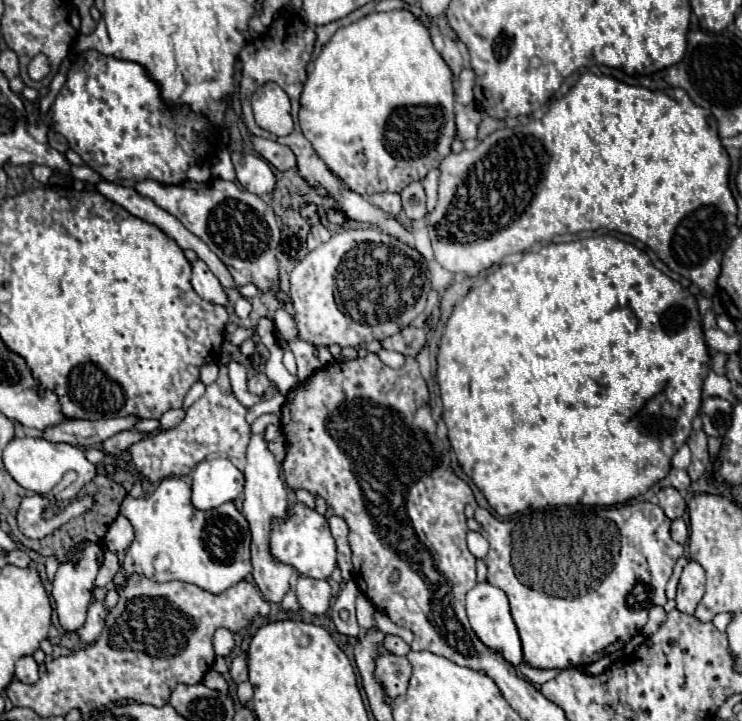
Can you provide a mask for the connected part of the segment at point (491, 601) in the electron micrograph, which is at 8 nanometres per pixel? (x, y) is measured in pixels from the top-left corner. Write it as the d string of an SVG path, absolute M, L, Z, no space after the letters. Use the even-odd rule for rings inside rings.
M478 583L466 595L466 613L468 613L468 619L470 619L470 625L472 625L474 633L478 635L478 639L482 643L486 643L486 647L490 647L492 651L498 651L512 665L522 663L520 637L518 637L516 625L514 625L512 615L510 615L508 597L502 589L490 585L490 583Z

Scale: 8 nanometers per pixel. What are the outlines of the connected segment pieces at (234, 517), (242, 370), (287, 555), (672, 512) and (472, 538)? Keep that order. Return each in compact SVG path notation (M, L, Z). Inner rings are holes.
M168 477L164 481L160 481L160 485L156 487L156 491L150 497L132 497L126 495L126 499L122 501L120 513L134 525L136 537L130 545L130 549L124 555L122 561L122 569L126 571L126 575L134 575L140 573L156 583L166 583L166 581L186 581L192 583L204 591L210 591L214 595L226 591L228 587L236 585L238 581L242 581L250 571L250 529L248 523L244 519L244 515L234 507L234 503L224 503L212 511L192 511L192 503L190 503L190 487L176 477Z
M230 359L228 363L228 369L230 369L230 383L232 383L232 391L236 395L236 399L244 405L244 407L252 407L260 401L264 401L264 397L258 397L254 393L248 391L246 387L246 367L234 359Z
M304 503L290 505L284 517L272 519L270 533L270 555L278 563L294 567L302 577L310 579L328 579L332 571L338 567L336 563L336 545L330 533L328 521L316 509L310 509Z
M674 487L660 489L658 505L662 507L662 511L666 513L668 519L678 519L678 517L684 517L684 513L686 513L686 503Z
M468 533L468 549L470 549L470 553L474 555L474 557L478 557L478 559L482 559L482 557L486 557L486 553L488 553L488 541L480 535L480 533Z

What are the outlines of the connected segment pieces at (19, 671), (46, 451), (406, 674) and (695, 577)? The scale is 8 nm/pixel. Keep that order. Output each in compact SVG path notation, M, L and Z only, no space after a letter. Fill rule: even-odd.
M22 657L16 663L16 679L26 685L34 685L38 681L38 665L34 657Z
M40 437L12 439L4 449L4 465L18 485L38 495L52 497L54 501L60 503L76 499L80 489L96 475L96 467L86 459L80 447L68 443L50 443Z
M382 653L376 659L376 677L384 685L386 695L390 699L396 699L402 695L408 687L410 679L410 661L406 657L398 657L392 653Z
M688 561L682 571L678 593L676 593L676 607L682 613L692 615L702 601L704 595L704 569L696 561Z

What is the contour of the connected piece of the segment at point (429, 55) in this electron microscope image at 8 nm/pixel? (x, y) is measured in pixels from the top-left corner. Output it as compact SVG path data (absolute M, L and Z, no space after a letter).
M408 9L370 13L340 27L322 47L304 83L298 119L318 157L354 193L400 193L412 181L422 181L450 153L456 137L452 71L434 49L428 27Z

